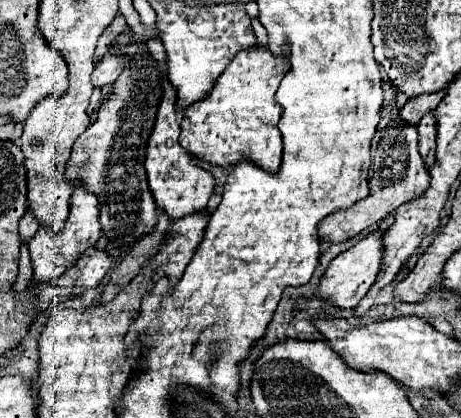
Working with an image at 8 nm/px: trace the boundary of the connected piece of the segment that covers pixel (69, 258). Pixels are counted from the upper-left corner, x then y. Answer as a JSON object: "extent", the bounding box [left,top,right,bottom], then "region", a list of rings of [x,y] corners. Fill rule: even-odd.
{"extent":[28,186,100,284],"region":[[[74,186],[70,216],[66,220],[66,226],[64,226],[60,238],[54,238],[54,234],[50,234],[46,226],[42,226],[42,228],[38,228],[36,236],[28,244],[30,256],[32,256],[32,266],[34,266],[32,284],[42,284],[42,282],[50,282],[54,278],[60,278],[66,272],[66,268],[74,266],[74,262],[80,258],[80,254],[84,250],[92,248],[98,242],[98,238],[100,238],[98,214],[100,214],[98,198],[94,194],[88,194],[82,186]]]}

